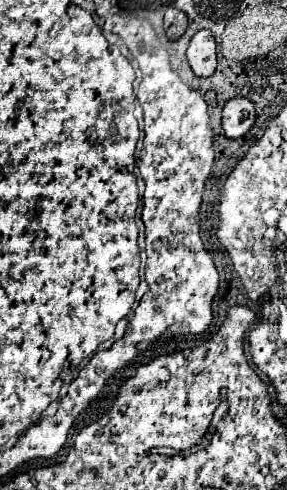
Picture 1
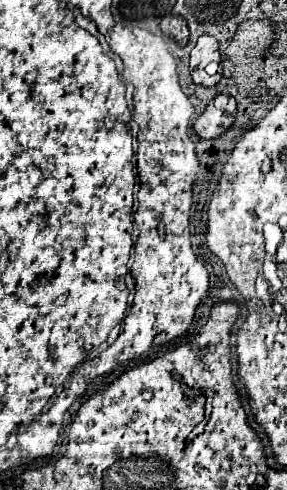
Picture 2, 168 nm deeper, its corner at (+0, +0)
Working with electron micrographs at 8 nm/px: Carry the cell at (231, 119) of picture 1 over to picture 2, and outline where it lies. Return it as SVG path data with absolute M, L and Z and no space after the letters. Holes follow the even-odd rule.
M229 96L229 102L223 108L209 104L205 112L195 120L193 130L201 138L217 138L233 124L235 114L237 114L237 104L235 104L235 98Z

